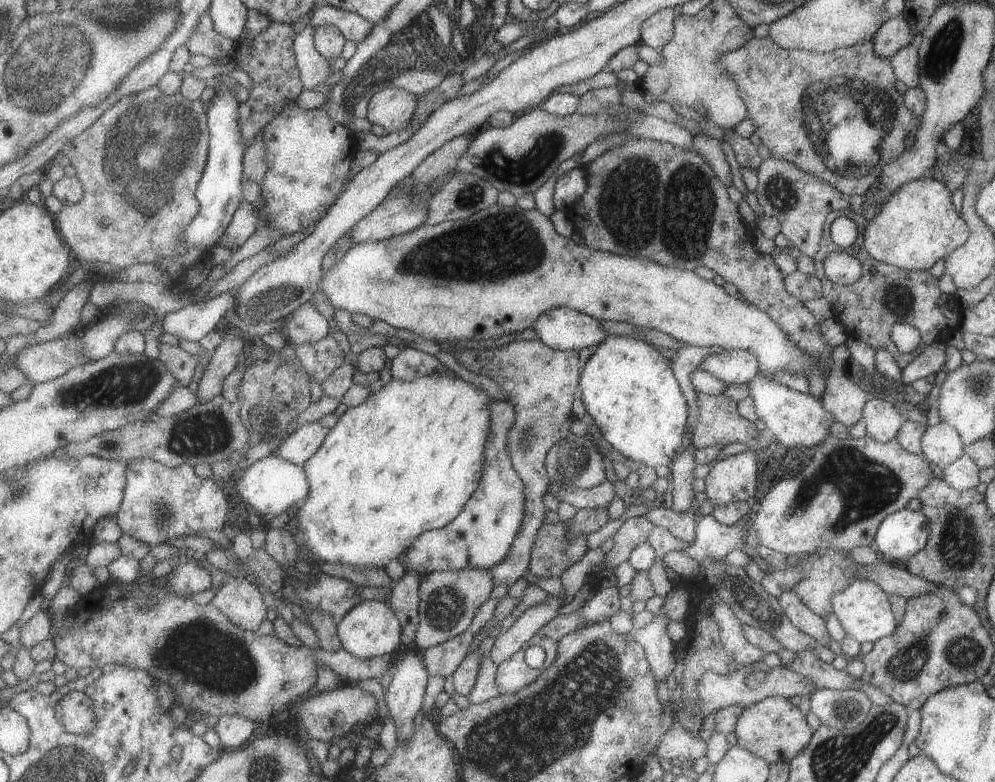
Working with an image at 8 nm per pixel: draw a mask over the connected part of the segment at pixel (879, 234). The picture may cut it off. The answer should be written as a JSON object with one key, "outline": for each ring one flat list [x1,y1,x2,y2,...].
{"outline":[[921,176,900,184,896,191,891,192,880,202,881,206,877,209,876,215,873,215,865,225,864,247,869,256,876,261,913,271,927,271,939,258,945,259,955,247,967,240,969,234,965,221,955,211,949,198,949,189,935,179]]}

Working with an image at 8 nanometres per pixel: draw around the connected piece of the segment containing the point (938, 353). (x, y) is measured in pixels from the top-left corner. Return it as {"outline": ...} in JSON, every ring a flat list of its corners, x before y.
{"outline":[[937,342,925,347,910,363,901,368,901,381,907,384,912,379,926,377,930,373,941,370,945,360,946,345,946,342]]}

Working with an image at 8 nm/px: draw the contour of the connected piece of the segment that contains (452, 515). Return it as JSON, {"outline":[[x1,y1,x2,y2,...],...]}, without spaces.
{"outline":[[445,371,444,373,431,373,428,375,423,375,422,377,413,379,412,381,393,378,389,383,383,385,378,391,371,393,371,396,363,404,356,407,351,407,350,409,347,408,346,412,340,416,339,421,335,424,335,426,330,429,329,436,327,439,325,439,325,442,323,443,323,446,321,446,320,450,316,452,316,455,313,456,312,459,309,459,308,463,304,464,305,470,308,472,310,491,306,503,297,510,297,520,299,522,299,530,301,530,305,536,304,539,307,548,309,548,313,554,321,557,323,560,328,560,330,563,349,563,354,567,385,567,385,565,388,562,391,562,391,560,395,560,395,558,398,560,401,555,404,555,404,552,407,552,412,547,412,544,416,542,416,538,419,535,423,535,424,532,433,529,443,528,444,526,447,526,447,524,451,523,452,520,455,520,457,516,464,511,465,505,472,499,472,496,475,494,477,488,480,487,480,482,482,476,484,475,486,446,489,442,489,437,492,435,491,402,492,398,489,396,489,394,487,394,487,392,485,392,485,390,481,390,481,388,477,388,477,386,471,384,471,382,463,380,463,378,455,375,453,371]]}

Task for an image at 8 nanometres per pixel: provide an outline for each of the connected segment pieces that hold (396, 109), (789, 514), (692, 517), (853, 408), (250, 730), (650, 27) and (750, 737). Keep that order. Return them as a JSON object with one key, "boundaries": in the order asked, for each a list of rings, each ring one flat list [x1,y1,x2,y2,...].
{"boundaries":[[[383,89,370,100,367,119,383,127,386,132,401,132,414,120,418,106,419,96,407,89]],[[865,434,858,439,827,437,807,461,797,476,781,479,765,494,763,500,751,508,749,524,755,531,758,544,775,552,805,555,817,549,839,549,847,553,851,549,871,549,879,523,891,513,906,508,906,504,925,488,932,479,928,460,922,455,903,450,893,437,880,443]],[[665,504,652,507,643,516,653,524,666,528,672,536,685,542,691,542,695,536,697,516,693,505,683,512,671,509]],[[845,343,832,348,830,358,832,367,825,374,824,392,820,401,836,422,848,428,862,418,862,408,872,394,861,390,844,372,843,366,850,359]],[[241,715,222,716,215,725,215,731,221,740,220,747,222,750,242,748,259,726,260,722]],[[671,8,661,9,641,22,640,40,647,46,659,51,672,37,673,11]],[[765,697,744,708,741,716,738,716,734,732,739,748,758,756,768,765,771,762,789,762,807,746,812,735,812,730,799,708,783,697]]]}

